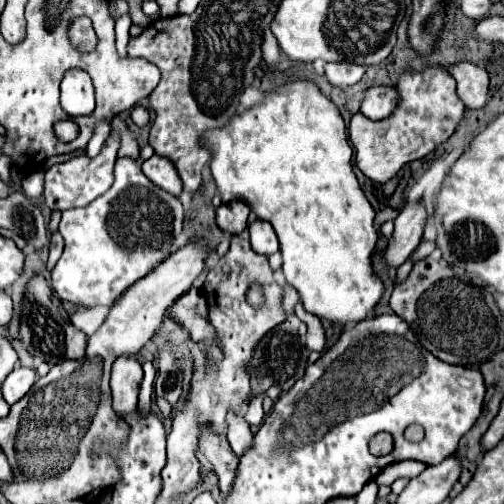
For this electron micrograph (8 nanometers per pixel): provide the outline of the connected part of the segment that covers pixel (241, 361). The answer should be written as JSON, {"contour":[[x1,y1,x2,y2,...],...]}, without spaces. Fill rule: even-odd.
{"contour":[[239,237,231,239,231,247,227,255,221,257,219,263,207,273,207,279,203,283,203,293,209,305,209,319,211,319,211,325,215,327,219,343,201,345,201,349,205,351,205,365,195,369,189,401,173,417,173,427,171,427,171,433,167,435,167,465,161,473,163,499,173,499,175,495,191,491,195,487,195,483,199,481,199,471,201,471,201,463,195,457,197,437,201,433,197,423,209,423,209,427,215,433,227,435,227,423,225,423,227,409,237,411,239,407,247,405,247,395,251,393,249,375,245,367,249,363,249,357,253,355,257,341,269,329,285,321,285,311,281,309,281,287,273,279,273,271,267,263,267,257,253,253,249,241,243,241],[251,285,259,285,263,291,265,303,259,309,255,309,247,301,247,289]]}

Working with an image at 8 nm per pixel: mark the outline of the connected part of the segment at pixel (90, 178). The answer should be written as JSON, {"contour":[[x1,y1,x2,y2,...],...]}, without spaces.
{"contour":[[113,129,97,157,91,159,87,155,79,155,65,163,57,163,57,165,49,167,45,171,45,191,43,191,45,205,51,211,55,211,55,209,63,211,63,209,71,209,71,207,85,207,93,199,103,195,113,183,113,165,117,159,117,149,119,149,119,131]]}

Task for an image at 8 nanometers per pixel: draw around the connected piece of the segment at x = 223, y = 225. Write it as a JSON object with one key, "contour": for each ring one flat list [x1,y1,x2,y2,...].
{"contour":[[229,201,217,207,215,211,215,223,219,225,221,231,227,231,231,235,239,235,241,231,247,229,249,223,249,207,243,201]]}

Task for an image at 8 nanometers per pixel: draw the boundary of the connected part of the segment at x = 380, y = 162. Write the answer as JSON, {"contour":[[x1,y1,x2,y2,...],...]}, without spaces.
{"contour":[[441,67,405,71,397,79,395,89,401,101,389,117,371,121,369,117,355,113,349,125,349,137,357,151,357,167,375,183,389,181,405,163,423,159,435,151,437,145,445,143,453,135,465,113,465,105,455,93,455,79]]}

